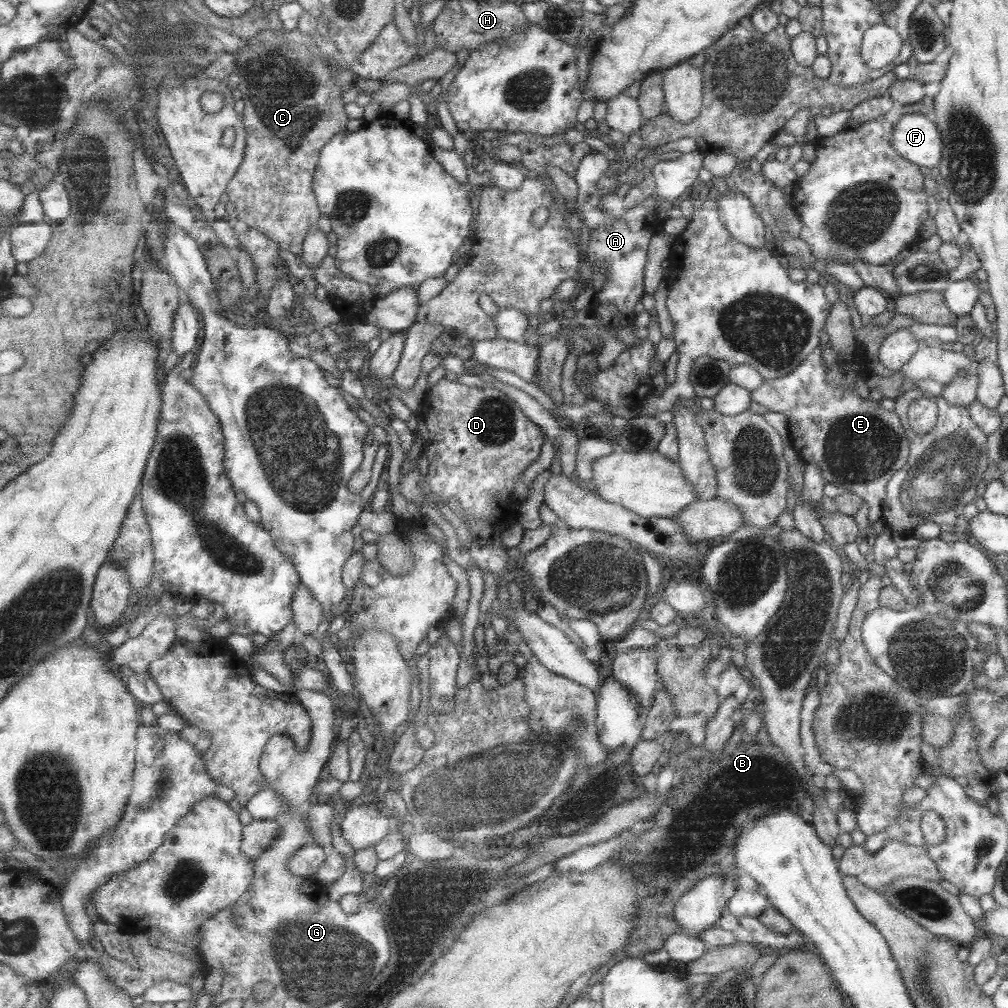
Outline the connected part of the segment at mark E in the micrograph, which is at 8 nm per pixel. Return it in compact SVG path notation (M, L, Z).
M824 331L819 334L819 345L788 374L775 379L763 379L755 390L749 392L750 400L769 412L779 412L787 420L790 446L804 464L815 465L822 479L833 484L838 492L849 491L869 506L868 522L880 519L884 488L893 473L901 469L908 457L908 442L898 416L886 411L878 403L862 399L847 388L832 387L827 382L827 369L822 362L821 348L828 343Z

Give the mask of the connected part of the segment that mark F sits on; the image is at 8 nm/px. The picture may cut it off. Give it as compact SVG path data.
M902 114L893 124L890 146L897 156L916 166L933 168L938 165L942 140L932 117L919 114Z

